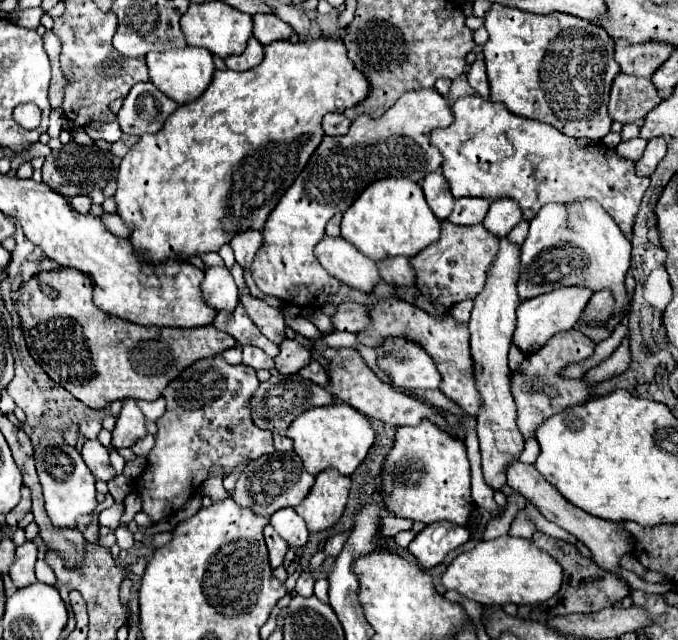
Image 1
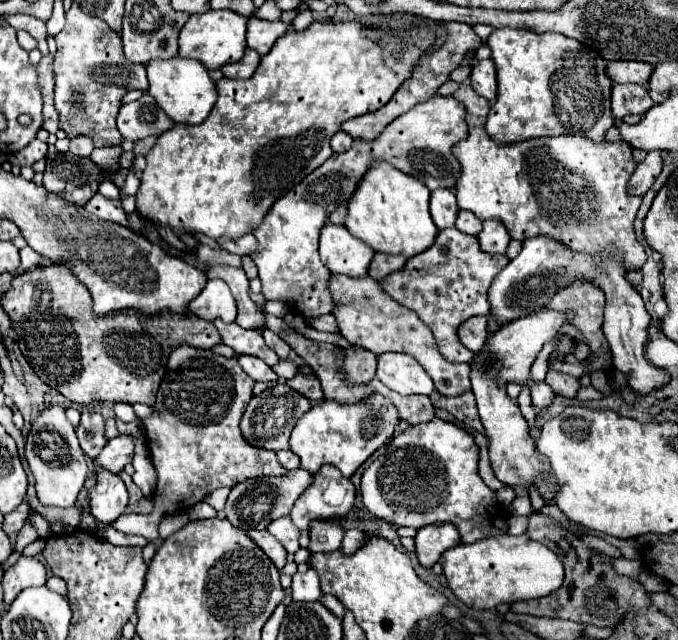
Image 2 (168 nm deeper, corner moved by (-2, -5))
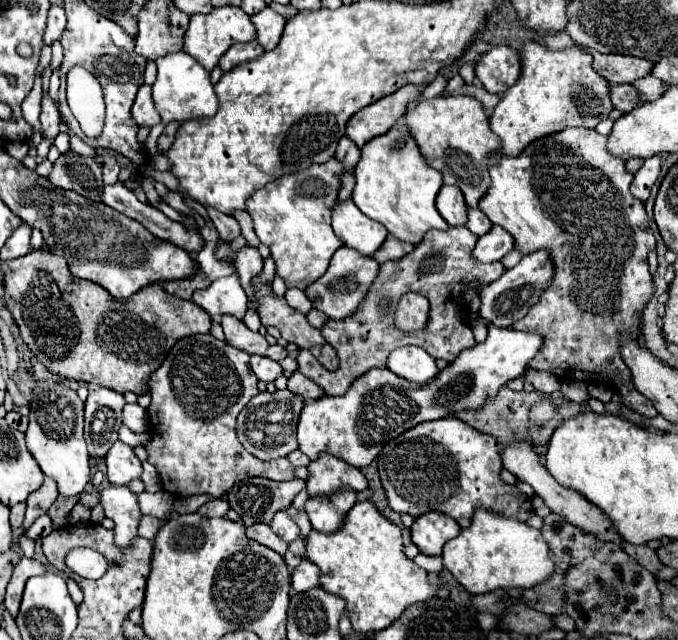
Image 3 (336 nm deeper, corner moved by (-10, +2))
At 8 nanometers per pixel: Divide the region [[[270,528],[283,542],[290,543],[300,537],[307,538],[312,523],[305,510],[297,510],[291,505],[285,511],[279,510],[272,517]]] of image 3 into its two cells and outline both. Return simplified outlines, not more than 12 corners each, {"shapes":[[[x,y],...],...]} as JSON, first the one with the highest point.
{"shapes":[[[294,506],[285,508],[286,513],[300,528],[301,537],[307,538],[312,523],[305,510]],[[286,511],[272,517],[270,528],[286,543],[301,537]]]}

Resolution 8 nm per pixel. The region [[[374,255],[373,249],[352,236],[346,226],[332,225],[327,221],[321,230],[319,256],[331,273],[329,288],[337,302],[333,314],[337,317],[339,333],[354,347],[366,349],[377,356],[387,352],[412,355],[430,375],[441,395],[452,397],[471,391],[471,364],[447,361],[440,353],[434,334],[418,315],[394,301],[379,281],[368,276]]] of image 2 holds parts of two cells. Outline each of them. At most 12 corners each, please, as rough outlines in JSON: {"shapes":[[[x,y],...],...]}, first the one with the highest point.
{"shapes":[[[328,221],[319,256],[331,276],[368,276],[375,252]],[[330,276],[339,333],[412,355],[445,396],[471,391],[418,315],[372,277]]]}

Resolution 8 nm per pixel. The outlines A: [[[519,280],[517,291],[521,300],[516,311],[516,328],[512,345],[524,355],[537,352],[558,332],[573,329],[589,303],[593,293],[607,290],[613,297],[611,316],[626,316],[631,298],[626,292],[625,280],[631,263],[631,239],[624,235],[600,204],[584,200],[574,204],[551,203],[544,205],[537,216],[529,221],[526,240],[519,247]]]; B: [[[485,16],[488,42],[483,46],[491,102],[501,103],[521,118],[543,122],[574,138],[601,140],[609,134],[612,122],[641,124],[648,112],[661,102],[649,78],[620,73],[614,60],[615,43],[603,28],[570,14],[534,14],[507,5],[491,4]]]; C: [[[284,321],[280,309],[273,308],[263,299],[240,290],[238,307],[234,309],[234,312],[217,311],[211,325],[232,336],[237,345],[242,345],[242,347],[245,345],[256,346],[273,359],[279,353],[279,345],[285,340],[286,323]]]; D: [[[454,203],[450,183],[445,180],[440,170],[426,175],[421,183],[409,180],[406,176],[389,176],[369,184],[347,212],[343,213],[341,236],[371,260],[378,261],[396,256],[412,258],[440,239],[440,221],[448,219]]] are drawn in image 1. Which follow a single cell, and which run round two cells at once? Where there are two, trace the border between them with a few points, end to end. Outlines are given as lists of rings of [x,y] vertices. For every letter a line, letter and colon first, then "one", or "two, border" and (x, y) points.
A: two, border (592, 293), (587, 287), (569, 285), (557, 287), (546, 293), (521, 301)
B: two, border (619, 72), (611, 81), (608, 95), (607, 111), (612, 121)
C: two, border (239, 302), (247, 316), (256, 326), (278, 345)
D: two, border (421, 183), (420, 186), (425, 201), (439, 221)

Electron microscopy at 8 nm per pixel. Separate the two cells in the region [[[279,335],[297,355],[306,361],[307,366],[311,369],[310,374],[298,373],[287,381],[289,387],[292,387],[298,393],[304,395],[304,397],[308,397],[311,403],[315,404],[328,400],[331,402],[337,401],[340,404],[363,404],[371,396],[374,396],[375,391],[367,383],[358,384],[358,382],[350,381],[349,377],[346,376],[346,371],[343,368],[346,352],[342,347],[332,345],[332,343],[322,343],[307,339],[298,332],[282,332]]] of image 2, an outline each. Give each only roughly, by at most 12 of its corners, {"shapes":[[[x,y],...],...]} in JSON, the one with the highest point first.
{"shapes":[[[279,334],[316,373],[324,400],[363,404],[375,391],[350,381],[338,345]],[[314,372],[298,373],[287,385],[313,404],[324,400]]]}

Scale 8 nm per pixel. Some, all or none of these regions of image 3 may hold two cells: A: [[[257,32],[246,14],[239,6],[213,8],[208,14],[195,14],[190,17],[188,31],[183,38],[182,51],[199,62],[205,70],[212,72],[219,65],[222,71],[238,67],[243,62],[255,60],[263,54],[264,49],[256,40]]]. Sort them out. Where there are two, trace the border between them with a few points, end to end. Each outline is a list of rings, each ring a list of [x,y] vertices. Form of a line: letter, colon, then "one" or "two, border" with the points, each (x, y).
A: two, border (255, 40), (234, 43), (219, 58), (219, 64)

